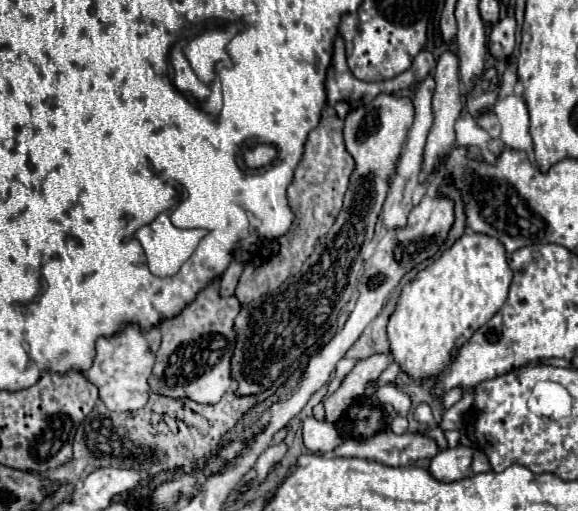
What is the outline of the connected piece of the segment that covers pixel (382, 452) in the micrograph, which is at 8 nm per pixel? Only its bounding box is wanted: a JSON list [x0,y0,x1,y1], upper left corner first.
[334,430,438,466]

